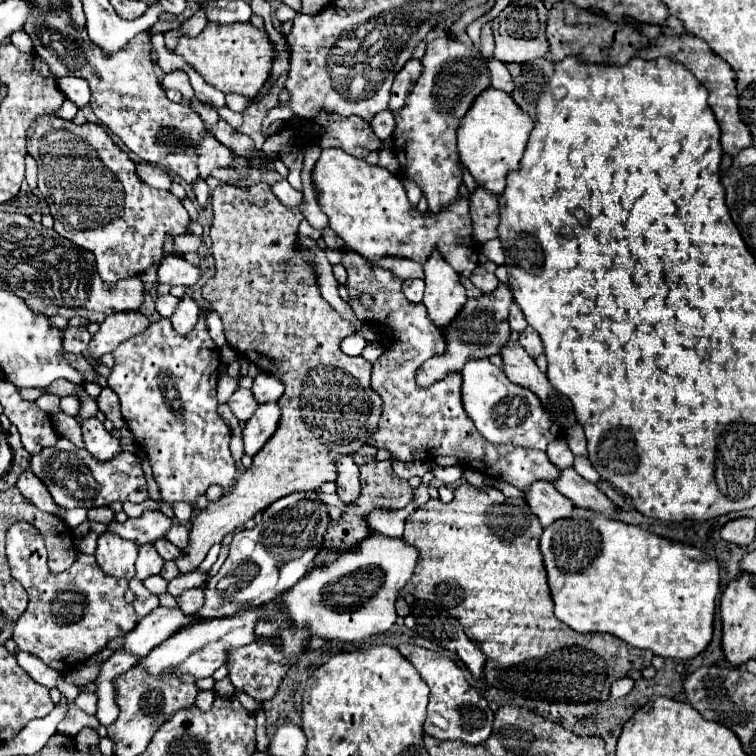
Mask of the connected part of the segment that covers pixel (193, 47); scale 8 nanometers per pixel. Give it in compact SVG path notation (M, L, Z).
M208 23L198 37L194 39L182 37L174 53L184 57L186 63L194 67L208 85L220 89L222 93L238 93L250 99L254 99L264 87L274 57L272 43L266 31L256 29L252 23L234 23L234 25Z

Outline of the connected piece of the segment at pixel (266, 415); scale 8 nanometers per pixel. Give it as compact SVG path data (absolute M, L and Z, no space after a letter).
M264 403L256 409L256 413L246 421L242 431L246 455L254 457L262 449L262 445L276 431L278 419L280 419L280 409L276 403Z

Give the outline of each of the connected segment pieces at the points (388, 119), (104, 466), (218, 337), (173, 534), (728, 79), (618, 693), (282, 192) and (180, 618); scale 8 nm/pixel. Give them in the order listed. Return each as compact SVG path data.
M390 109L378 113L372 121L370 121L370 127L372 131L378 135L378 139L388 139L394 131L394 115Z
M60 437L54 447L44 447L40 453L32 455L30 469L44 481L56 505L66 509L92 509L110 505L114 501L142 503L148 497L140 459L134 453L118 453L108 461L98 461L86 449L78 449L70 439Z
M208 309L208 313L206 313L206 323L208 323L210 337L214 339L214 343L218 349L229 346L224 335L224 327L222 321L220 321L220 315L218 315L214 309Z
M174 523L168 531L168 541L172 541L176 547L180 549L186 549L188 547L188 541L190 541L190 531L182 525L182 523Z
M684 35L684 39L670 39L670 37L660 37L658 43L650 45L648 49L642 49L638 53L640 57L644 59L654 59L654 57L670 57L674 61L680 61L710 93L708 97L708 105L710 109L714 111L716 119L718 119L718 125L722 129L722 137L720 137L720 143L722 143L722 149L724 153L728 153L730 157L736 157L744 147L752 147L752 133L750 129L742 123L740 119L740 113L738 113L738 95L736 95L736 75L734 71L728 67L728 63L714 55L714 51L708 47L706 41L698 39L698 37L692 37L692 35Z
M622 677L622 679L618 679L616 683L612 683L612 693L610 693L610 697L612 697L612 699L626 697L626 695L632 691L632 687L634 687L634 679Z
M286 179L272 185L272 193L286 205L286 207L300 207L304 203L304 193L296 191Z
M156 607L150 615L140 619L132 631L124 633L122 651L144 657L148 655L148 651L152 651L152 647L156 647L156 643L162 643L168 635L172 635L172 631L186 627L188 623L192 623L192 619L194 617L184 615L178 607Z

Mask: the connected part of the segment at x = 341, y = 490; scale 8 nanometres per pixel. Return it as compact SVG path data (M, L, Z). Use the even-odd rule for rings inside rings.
M342 457L342 459L338 459L336 467L338 467L338 479L336 479L338 497L342 499L344 505L350 505L360 497L360 471L358 471L358 465L354 463L352 457Z

